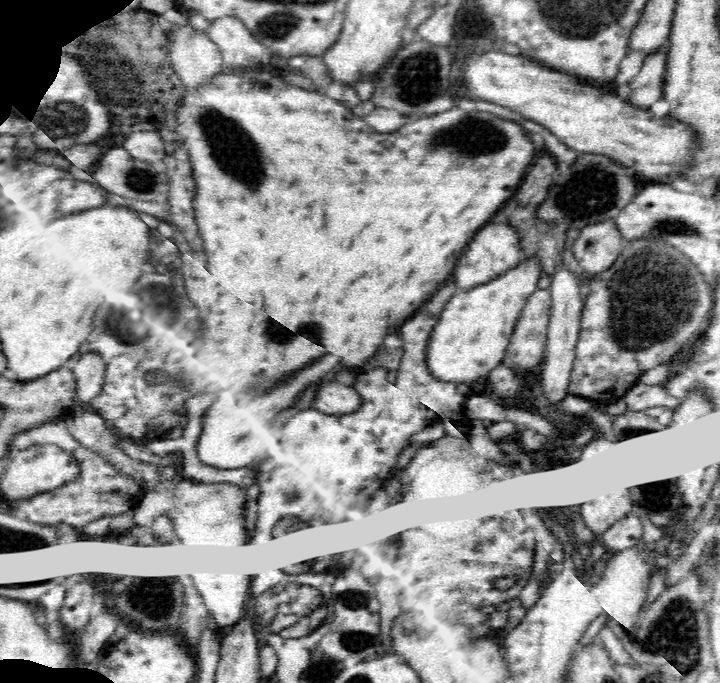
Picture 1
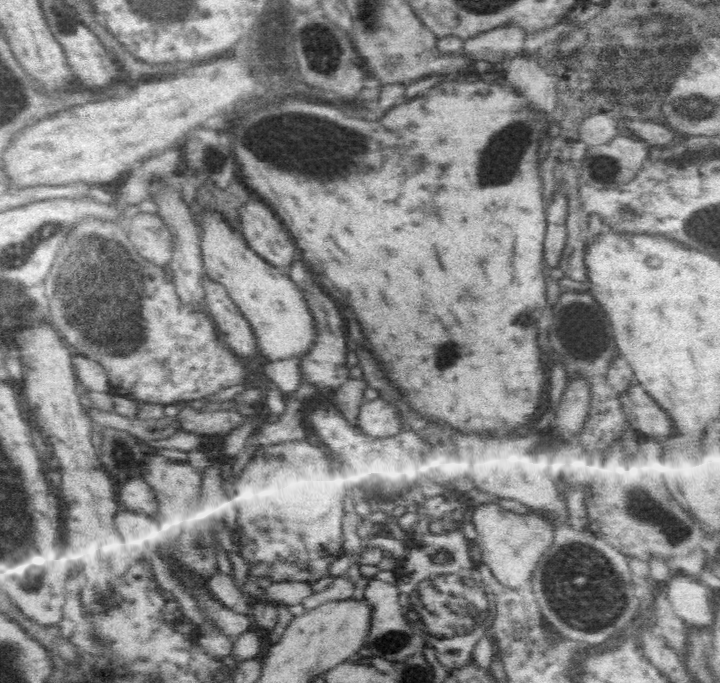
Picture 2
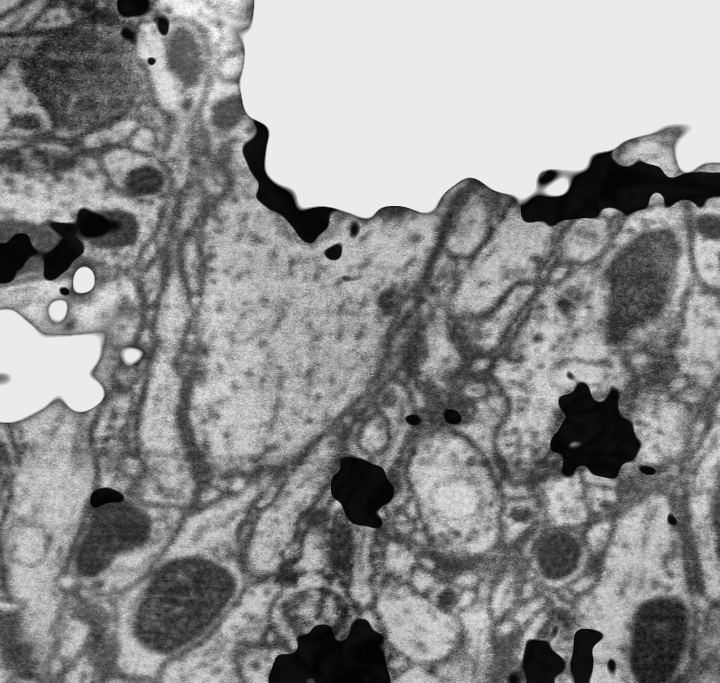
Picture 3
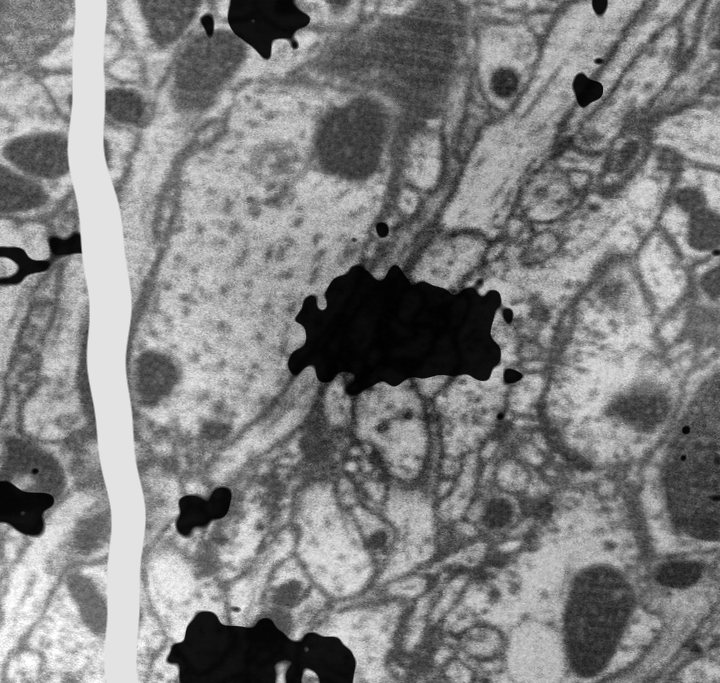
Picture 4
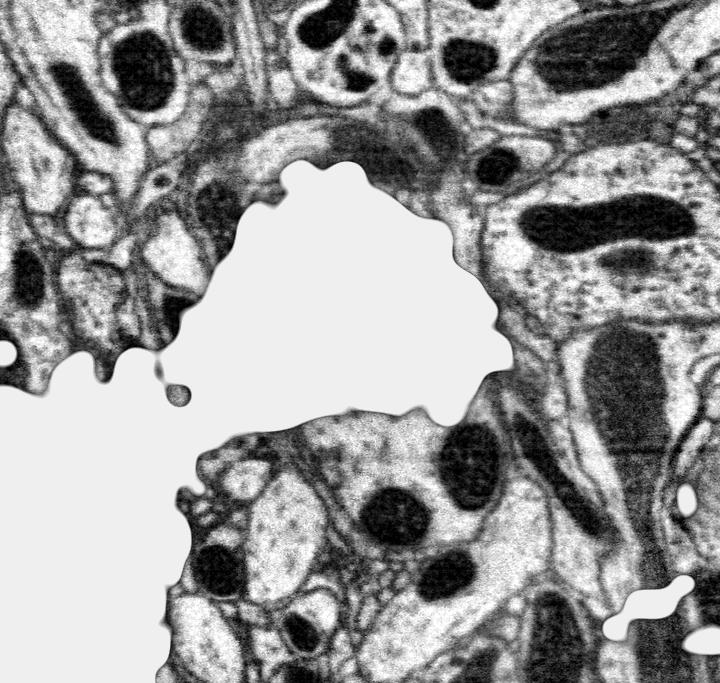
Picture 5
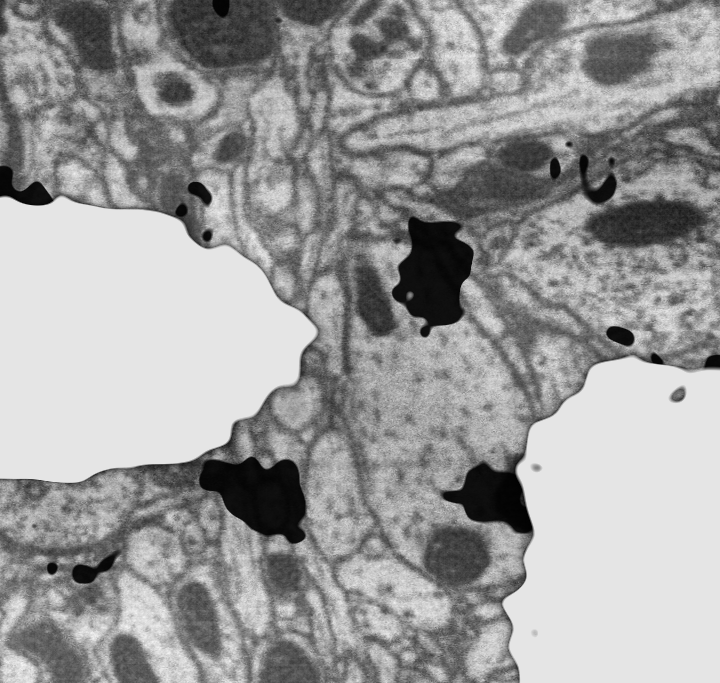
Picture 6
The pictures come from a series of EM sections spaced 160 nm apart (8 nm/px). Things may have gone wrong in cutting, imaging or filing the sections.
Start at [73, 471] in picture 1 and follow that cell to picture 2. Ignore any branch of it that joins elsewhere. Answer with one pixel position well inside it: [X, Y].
[679, 318]

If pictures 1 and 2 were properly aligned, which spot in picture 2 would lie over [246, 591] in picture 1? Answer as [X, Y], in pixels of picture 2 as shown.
[495, 587]

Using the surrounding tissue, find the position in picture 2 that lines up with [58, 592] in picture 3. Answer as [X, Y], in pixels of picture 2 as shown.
[701, 575]

